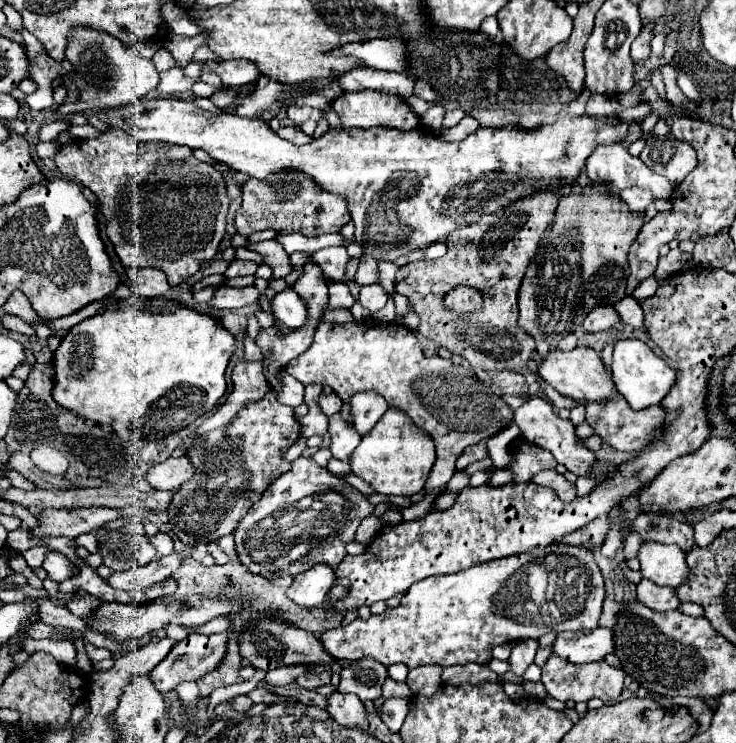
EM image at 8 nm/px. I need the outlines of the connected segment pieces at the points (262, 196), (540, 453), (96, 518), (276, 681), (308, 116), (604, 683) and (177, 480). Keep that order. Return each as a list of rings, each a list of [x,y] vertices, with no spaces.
[[[279,174],[279,192],[277,186],[271,186],[265,180],[249,178],[241,186],[241,192],[243,202],[235,214],[235,228],[243,236],[249,236],[259,230],[275,230],[283,234],[301,232],[303,236],[321,236],[341,232],[341,228],[351,220],[347,202],[341,196],[321,190],[313,182],[313,178],[305,178],[305,174]]]
[[[519,440],[515,444],[513,456],[515,456],[515,462],[511,466],[511,472],[515,474],[515,482],[529,482],[529,478],[533,478],[539,470],[555,468],[557,464],[547,450],[533,446],[525,440]]]
[[[45,508],[41,518],[37,520],[39,526],[29,530],[33,538],[49,538],[49,536],[65,536],[75,538],[79,534],[89,534],[111,520],[117,520],[121,514],[119,510],[111,508],[77,508],[77,510],[57,510]]]
[[[281,666],[281,668],[269,670],[265,676],[265,682],[269,686],[285,686],[285,684],[295,682],[297,676],[307,674],[309,670],[311,670],[311,666]]]
[[[291,106],[291,108],[287,110],[287,116],[289,116],[289,120],[291,120],[293,124],[301,124],[301,122],[305,122],[305,120],[315,120],[315,122],[319,122],[321,110],[309,108],[309,106]]]
[[[555,654],[549,656],[549,660],[543,666],[543,676],[541,682],[547,688],[547,694],[557,698],[557,700],[573,700],[573,702],[587,702],[591,698],[599,698],[605,704],[611,704],[619,698],[621,690],[623,690],[623,678],[625,672],[621,668],[609,666],[607,662],[591,662],[591,664],[573,664],[569,660],[557,658]]]
[[[179,456],[179,458],[167,458],[165,462],[153,466],[145,474],[145,480],[155,490],[175,490],[191,476],[193,476],[193,466],[187,462],[185,456]]]

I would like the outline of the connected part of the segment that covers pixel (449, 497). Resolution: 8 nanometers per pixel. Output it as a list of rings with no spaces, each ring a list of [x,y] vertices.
[[[443,492],[443,494],[439,494],[435,500],[433,500],[433,504],[431,504],[431,510],[447,510],[449,506],[453,506],[453,502],[457,500],[457,494],[453,494],[453,492]]]

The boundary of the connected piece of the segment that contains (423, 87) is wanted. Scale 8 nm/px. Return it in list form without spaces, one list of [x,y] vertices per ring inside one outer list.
[[[419,82],[417,86],[415,86],[415,94],[417,96],[421,96],[423,100],[427,100],[427,102],[433,102],[433,100],[437,100],[439,96],[437,96],[437,92],[427,84],[427,82]]]

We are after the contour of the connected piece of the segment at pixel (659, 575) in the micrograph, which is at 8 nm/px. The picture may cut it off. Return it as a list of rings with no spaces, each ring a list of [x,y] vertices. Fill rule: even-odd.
[[[643,542],[637,554],[643,578],[657,586],[677,588],[689,572],[685,552],[679,546],[661,546],[659,542]]]

